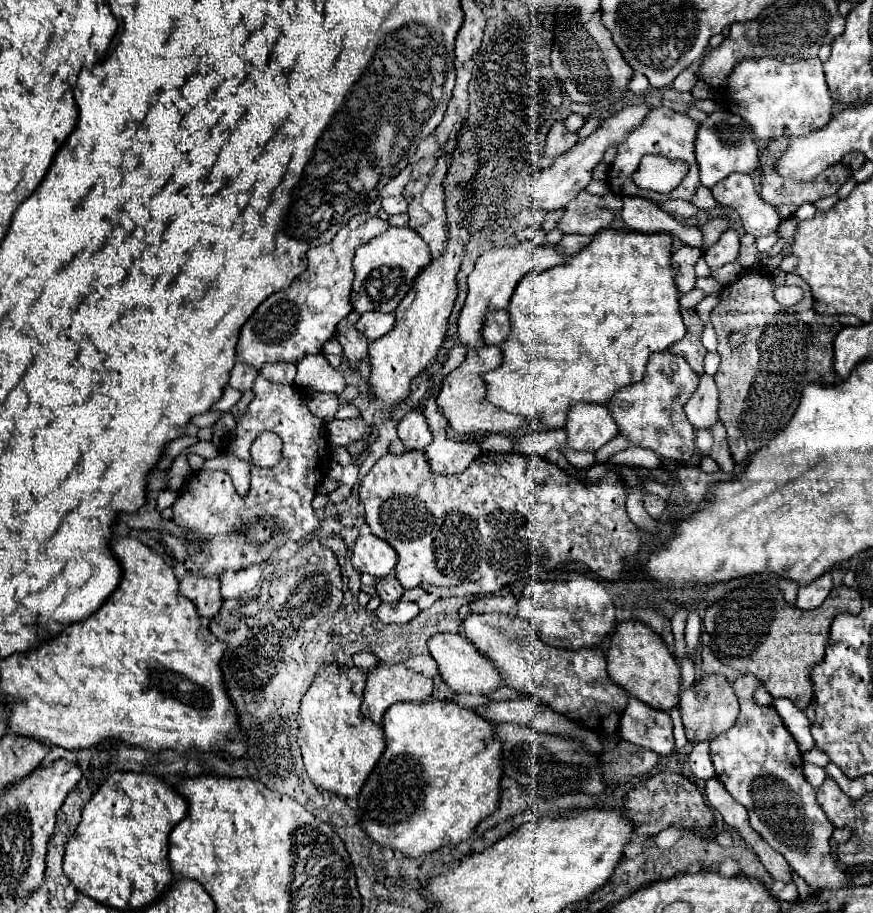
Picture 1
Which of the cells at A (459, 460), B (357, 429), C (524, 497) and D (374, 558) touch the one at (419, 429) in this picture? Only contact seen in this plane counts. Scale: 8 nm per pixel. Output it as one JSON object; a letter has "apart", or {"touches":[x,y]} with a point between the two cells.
{"A":{"touches":[428,428]},"B":"apart","C":{"touches":[414,450]},"D":"apart"}

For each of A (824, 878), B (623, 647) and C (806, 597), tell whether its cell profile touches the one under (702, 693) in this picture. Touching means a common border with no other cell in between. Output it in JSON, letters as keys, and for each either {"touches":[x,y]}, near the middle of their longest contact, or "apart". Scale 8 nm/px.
{"A":{"touches":[736,717]},"B":{"touches":[679,698]},"C":"apart"}

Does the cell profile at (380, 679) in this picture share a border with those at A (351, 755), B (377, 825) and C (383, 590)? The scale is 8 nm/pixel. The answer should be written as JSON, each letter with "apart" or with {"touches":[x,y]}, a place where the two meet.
{"A":{"touches":[362,701]},"B":{"touches":[402,701]},"C":"apart"}

